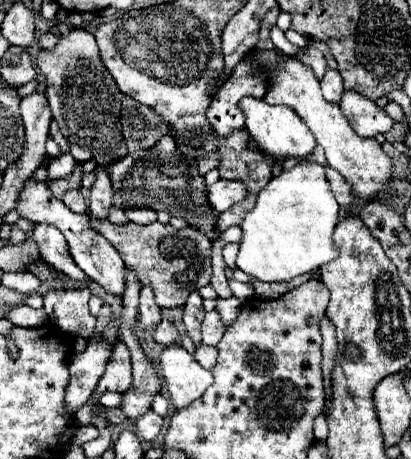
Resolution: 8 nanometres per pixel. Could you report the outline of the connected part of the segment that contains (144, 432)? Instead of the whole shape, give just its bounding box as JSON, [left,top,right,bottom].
[134,410,162,442]

